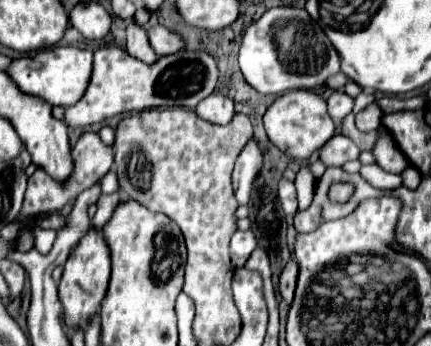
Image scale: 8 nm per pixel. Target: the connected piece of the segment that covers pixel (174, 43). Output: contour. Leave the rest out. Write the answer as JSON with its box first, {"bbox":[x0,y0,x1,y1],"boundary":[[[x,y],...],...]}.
{"bbox":[149,25,185,57],"boundary":[[[163,25],[149,27],[149,41],[151,41],[151,47],[155,49],[155,53],[159,57],[179,53],[179,51],[185,49],[183,37],[179,33],[175,33],[175,31],[163,27]]]}

